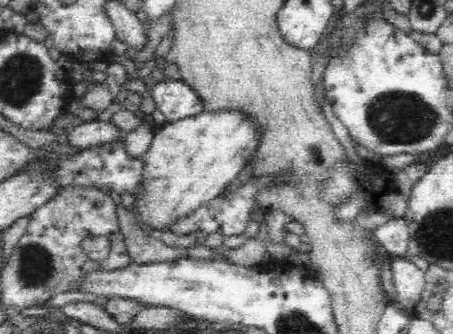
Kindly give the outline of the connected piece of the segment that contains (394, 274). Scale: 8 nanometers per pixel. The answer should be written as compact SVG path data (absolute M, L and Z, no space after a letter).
M387 255L387 261L390 277L402 300L401 303L412 308L412 303L418 299L418 295L427 283L424 269L415 265L408 255Z

